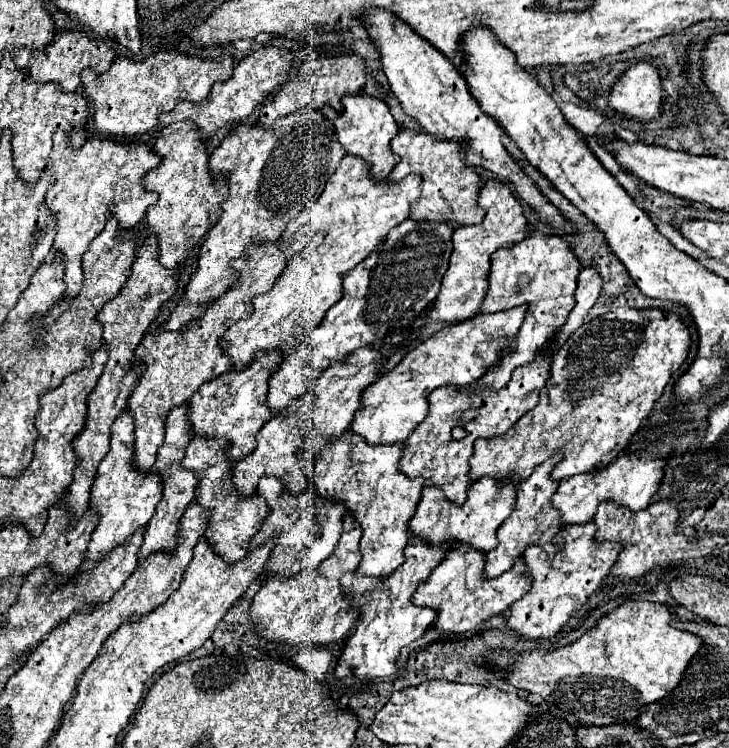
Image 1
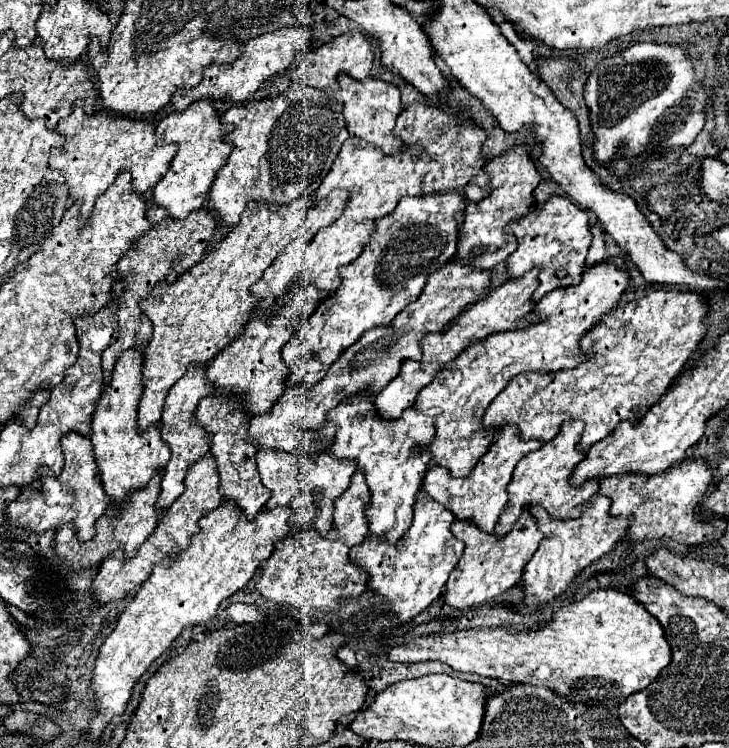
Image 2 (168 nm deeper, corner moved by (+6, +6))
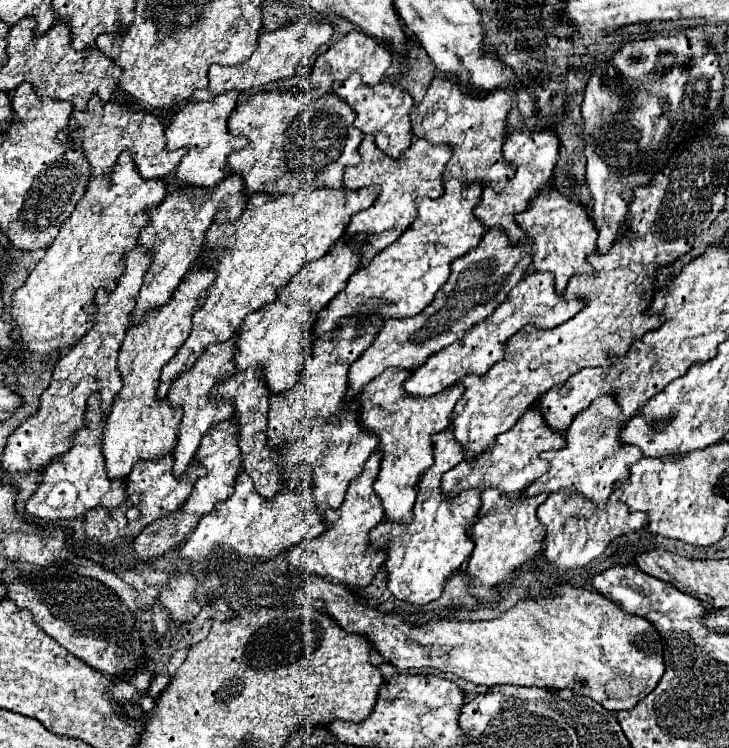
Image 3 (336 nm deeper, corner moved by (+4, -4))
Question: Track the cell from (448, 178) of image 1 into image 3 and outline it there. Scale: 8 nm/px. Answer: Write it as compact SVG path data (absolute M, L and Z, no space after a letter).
M436 79L432 81L426 97L420 105L416 105L410 113L412 121L412 137L428 139L434 145L450 145L452 163L450 173L456 179L464 181L482 181L484 185L500 179L508 179L514 175L514 167L504 163L502 157L502 143L506 139L504 121L508 111L512 109L512 95L508 89L496 89L482 97L472 97L464 93L454 81L450 79Z

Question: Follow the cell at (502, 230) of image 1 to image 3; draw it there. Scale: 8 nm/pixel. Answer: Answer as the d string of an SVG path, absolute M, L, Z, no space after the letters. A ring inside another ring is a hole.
M516 131L506 141L504 157L506 157L506 163L516 167L514 177L506 183L506 187L500 193L496 193L492 187L484 187L480 203L474 209L474 215L484 225L486 231L498 227L506 233L510 243L518 243L524 237L524 233L516 225L514 215L520 211L526 211L530 199L534 199L540 193L540 189L548 183L552 169L554 169L554 163L558 159L558 137L552 131ZM516 137L530 137L530 141L524 141L524 139L516 141Z

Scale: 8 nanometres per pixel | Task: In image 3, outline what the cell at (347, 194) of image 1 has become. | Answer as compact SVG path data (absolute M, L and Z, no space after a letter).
M366 135L358 147L358 153L362 155L362 163L358 163L354 167L344 167L342 191L380 187L380 193L378 193L374 205L370 205L368 209L364 209L352 217L342 239L350 241L358 235L364 235L358 251L360 251L362 263L368 263L376 253L380 253L384 247L394 243L396 237L400 237L402 231L414 221L416 197L438 199L442 195L444 185L440 181L440 175L444 173L444 165L450 159L452 151L448 145L432 145L426 139L418 139L398 159L392 159L392 157L384 155L380 149L376 149L372 135Z

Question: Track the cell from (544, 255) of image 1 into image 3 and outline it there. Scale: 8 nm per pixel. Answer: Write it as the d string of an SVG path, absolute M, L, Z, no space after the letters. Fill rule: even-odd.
M546 189L544 193L540 193L538 197L532 199L532 203L528 205L528 209L524 213L516 215L516 223L532 239L530 247L532 247L532 267L534 267L534 271L552 273L554 281L556 281L556 293L564 293L566 283L568 283L568 279L572 275L592 275L592 265L588 263L588 255L592 255L596 251L596 237L598 237L598 233L596 233L590 217L586 215L586 211L580 207L580 203L562 197L554 189ZM530 209L534 209L536 215L530 215Z

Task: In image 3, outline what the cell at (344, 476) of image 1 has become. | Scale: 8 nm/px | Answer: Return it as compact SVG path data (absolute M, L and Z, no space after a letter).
M390 367L388 371L372 379L358 395L360 425L380 439L378 451L382 451L382 459L374 491L382 501L386 519L392 523L412 523L416 485L420 481L420 475L434 463L432 437L450 427L452 407L464 393L464 387L448 387L428 399L408 397L402 387L406 377L410 377L410 371Z

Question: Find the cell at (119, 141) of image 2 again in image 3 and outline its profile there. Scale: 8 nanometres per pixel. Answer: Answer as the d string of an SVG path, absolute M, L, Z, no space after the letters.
M94 95L88 101L88 109L82 113L72 113L68 123L68 139L72 145L84 149L86 159L90 163L90 179L92 177L106 177L112 171L118 155L122 151L130 151L132 161L138 173L144 179L164 179L170 171L174 171L184 155L184 151L168 153L164 149L164 127L162 123L142 107L136 105L120 105L120 103L106 103L102 105L100 99Z

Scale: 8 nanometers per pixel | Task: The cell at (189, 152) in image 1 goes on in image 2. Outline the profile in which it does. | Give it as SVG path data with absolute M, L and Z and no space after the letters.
M198 99L188 109L170 113L164 117L156 127L156 141L160 145L178 143L178 153L170 163L168 173L160 179L154 187L154 201L158 207L164 207L170 217L184 219L188 213L200 209L206 199L208 191L214 183L216 173L226 163L232 145L224 141L226 133L234 127L220 123L218 111L210 99Z

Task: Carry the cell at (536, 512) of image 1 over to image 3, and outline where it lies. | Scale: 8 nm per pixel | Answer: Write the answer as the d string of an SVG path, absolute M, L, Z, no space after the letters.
M602 395L596 401L592 401L588 409L580 411L574 417L570 429L564 435L566 445L558 451L540 455L544 461L548 461L550 469L540 479L536 479L526 489L524 495L532 497L532 495L540 495L540 493L556 493L560 489L570 489L570 491L576 491L578 495L584 495L592 503L596 503L596 507L606 505L610 493L622 481L622 475L626 479L628 467L642 457L640 449L620 445L618 431L624 425L626 425L626 421L622 419L620 407L612 399L612 395Z

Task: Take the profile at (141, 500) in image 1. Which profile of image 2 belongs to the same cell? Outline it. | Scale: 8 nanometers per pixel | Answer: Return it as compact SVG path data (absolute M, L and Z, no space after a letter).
M126 349L120 353L112 379L104 389L102 397L98 399L92 423L92 445L96 463L100 469L100 477L104 483L104 491L112 497L116 505L122 505L130 491L144 487L156 469L166 467L170 459L170 447L160 437L160 425L150 425L146 431L138 429L138 403L144 389L142 383L142 363L144 351L142 349Z

